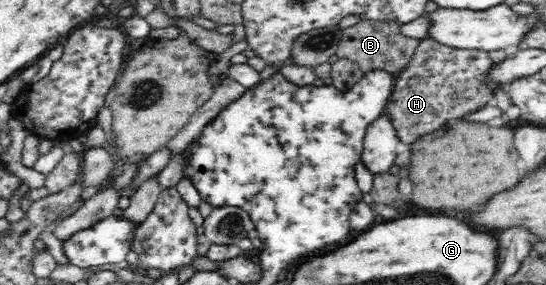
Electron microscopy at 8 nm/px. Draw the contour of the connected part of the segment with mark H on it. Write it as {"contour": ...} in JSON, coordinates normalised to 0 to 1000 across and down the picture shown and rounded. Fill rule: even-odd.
{"contour":[[[784,130],[771,137],[753,218],[723,263],[707,375],[731,488],[751,505],[764,481],[811,446],[822,418],[844,418],[905,365],[905,309],[894,284],[894,256],[903,235],[888,179],[828,172]]]}

